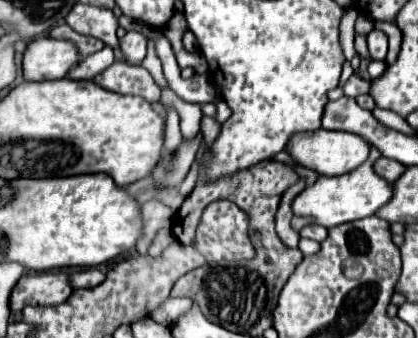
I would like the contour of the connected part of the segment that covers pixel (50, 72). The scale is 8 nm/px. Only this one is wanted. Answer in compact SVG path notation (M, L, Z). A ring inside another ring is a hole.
M37 38L29 42L23 52L23 78L27 82L65 78L77 62L77 48L67 40Z

